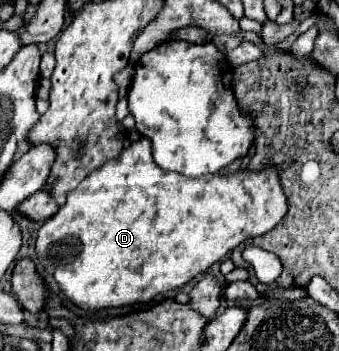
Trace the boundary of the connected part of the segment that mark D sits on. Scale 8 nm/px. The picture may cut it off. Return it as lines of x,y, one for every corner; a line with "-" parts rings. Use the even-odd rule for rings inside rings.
141,138
141,140
133,142
129,148
125,148
119,158
113,158
113,160
105,162
99,170
93,170
73,192
67,194
65,206
61,206
57,214
53,214
49,220
43,222
43,226
37,232
37,240
35,240
37,260
41,264
41,268
55,278
55,282
59,284
59,288
67,296
67,300
71,300
81,310
99,312
99,310
121,308
121,306
131,306
131,304
149,304
151,300
155,300
157,294
183,288
195,276
207,272
215,262
223,260
223,256
227,256
227,252
231,252
235,246
239,246
247,238
263,236
265,232
275,228
279,224
279,220
285,216
287,198
285,198
285,194
281,190
281,184
277,182
277,172
273,168
269,168
265,172
249,172
249,170
245,170
245,172
237,172
237,174
231,174
231,176
219,176
217,180
213,180
213,178
215,176
209,176
209,178
187,178
183,174
161,170
153,162
149,138

